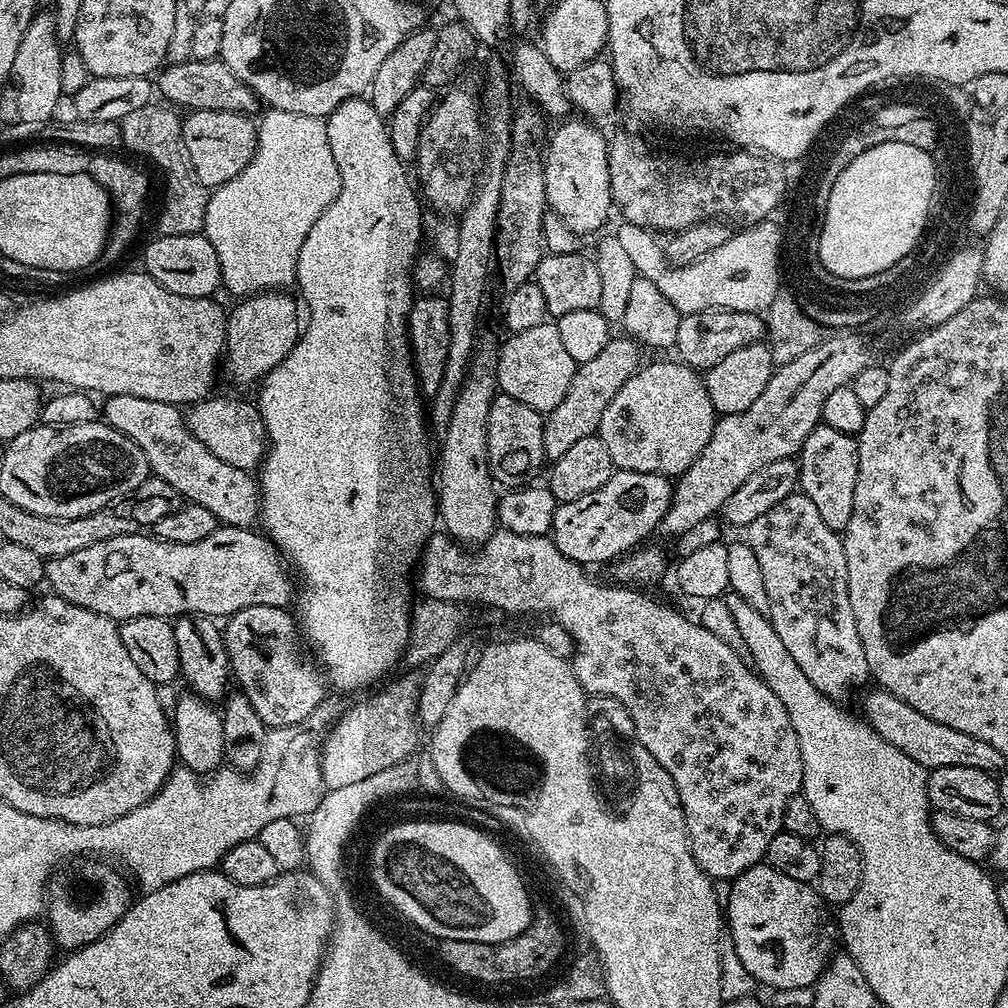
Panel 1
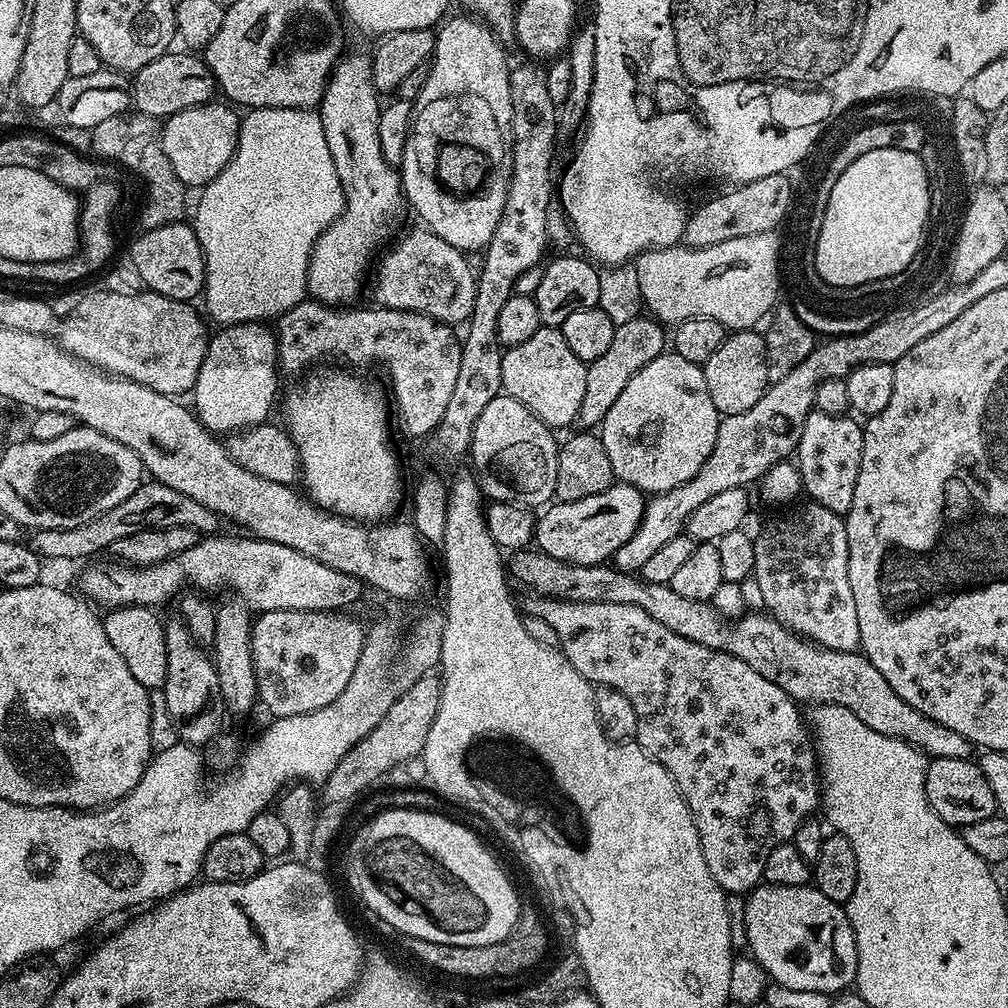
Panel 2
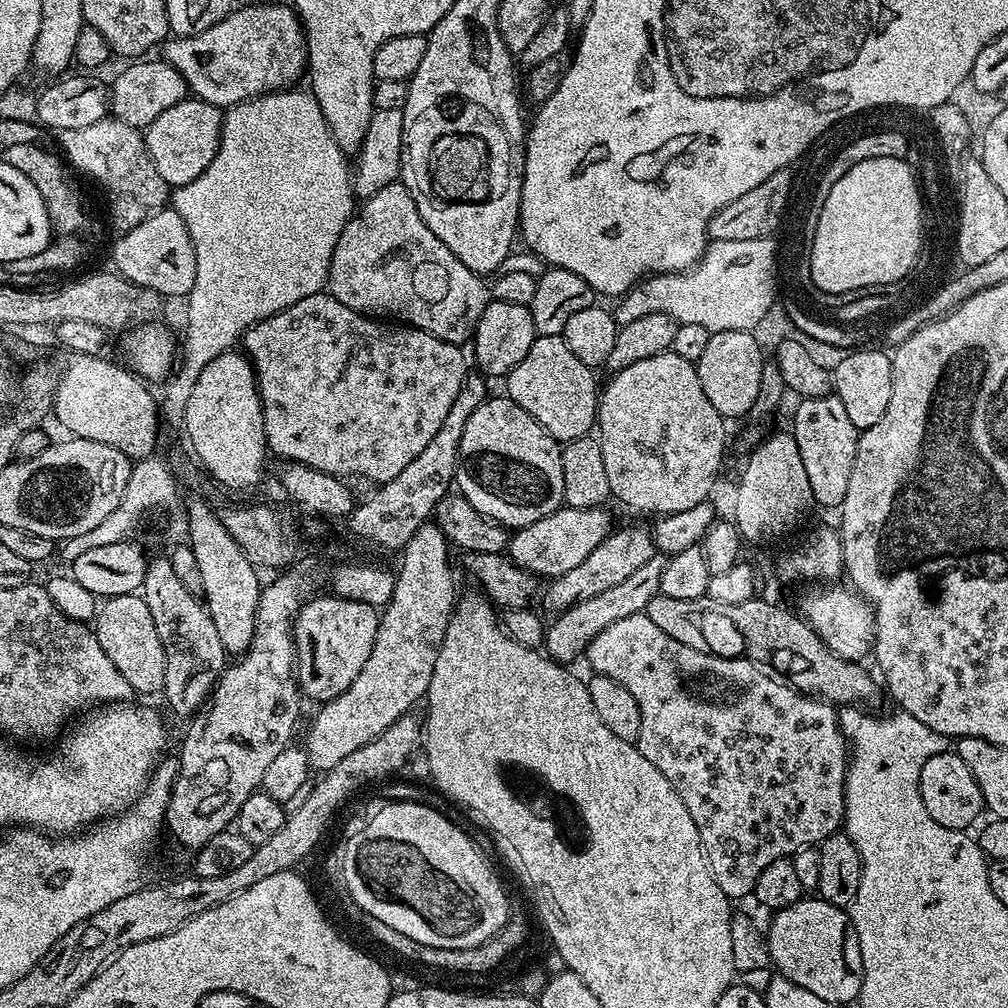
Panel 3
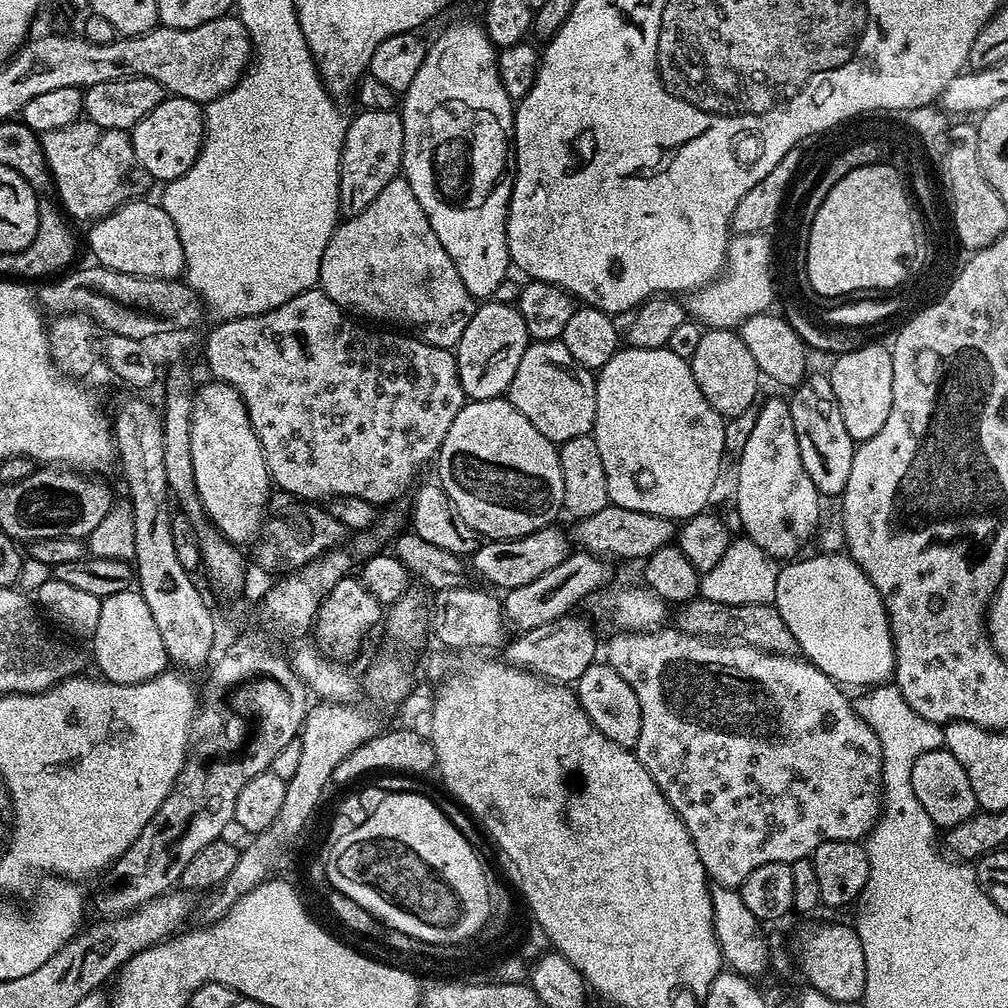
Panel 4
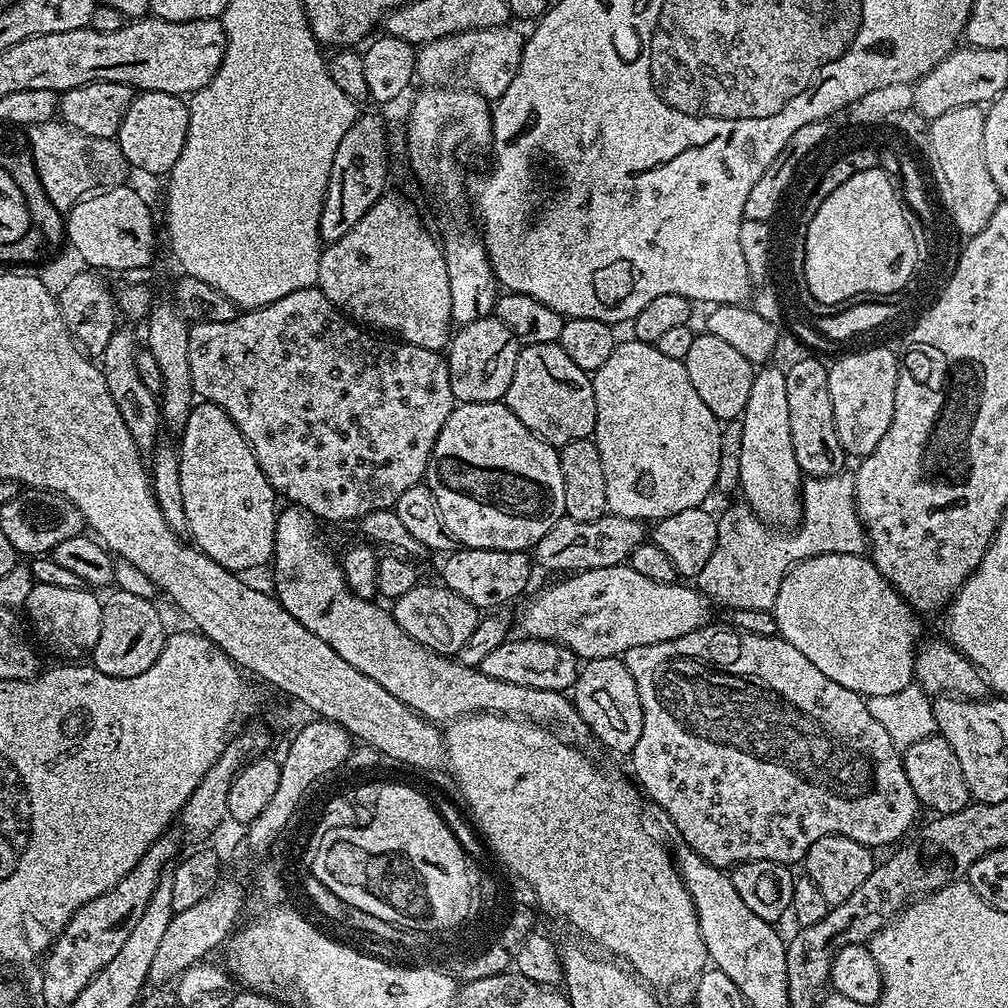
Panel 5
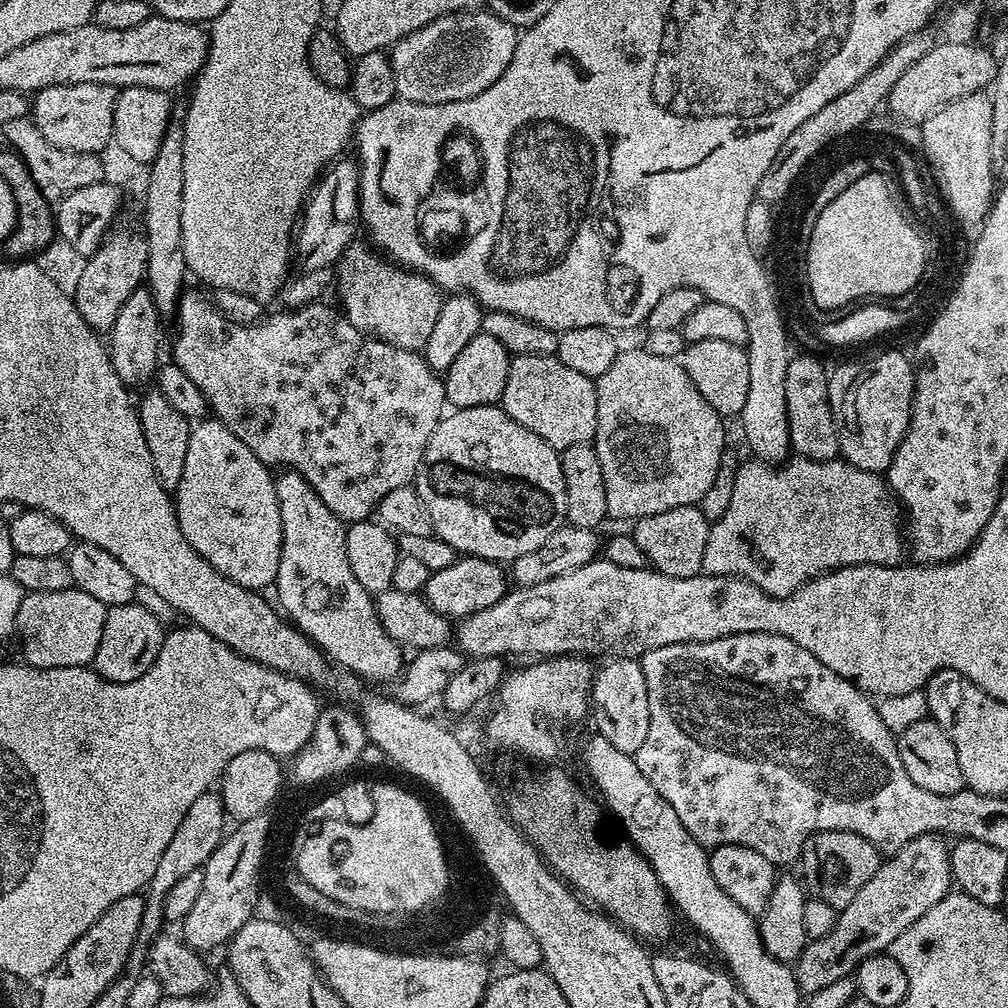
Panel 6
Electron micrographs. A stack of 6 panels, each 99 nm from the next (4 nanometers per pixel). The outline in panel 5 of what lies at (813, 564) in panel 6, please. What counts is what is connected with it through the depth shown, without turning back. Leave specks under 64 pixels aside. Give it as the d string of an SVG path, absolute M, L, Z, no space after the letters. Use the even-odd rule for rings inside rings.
M845 470L836 476L818 476L803 481L802 523L795 529L794 534L785 534L761 522L747 503L739 503L726 509L724 513L719 513L718 542L714 546L714 554L710 554L710 562L706 562L706 566L702 566L702 570L694 578L695 587L699 588L709 601L717 605L726 604L730 610L745 608L767 612L775 609L778 590L793 564L831 552L860 554L865 551L866 533L856 509L856 481L851 471Z

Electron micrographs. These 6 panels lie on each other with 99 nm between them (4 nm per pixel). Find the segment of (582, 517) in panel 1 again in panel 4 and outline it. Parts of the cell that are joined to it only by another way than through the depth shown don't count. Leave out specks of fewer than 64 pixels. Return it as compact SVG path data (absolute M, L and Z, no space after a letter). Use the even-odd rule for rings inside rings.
M549 526L539 528L537 532L531 532L522 538L488 540L481 543L472 553L470 557L471 571L475 575L477 572L485 580L485 582L483 581L485 585L493 584L493 586L488 586L493 589L500 588L496 590L526 586L526 582L534 582L534 578L542 578L542 574L546 574L546 570L554 570L554 566L558 566L558 562L562 562L568 557L570 540L565 533L564 536L556 529L556 526Z

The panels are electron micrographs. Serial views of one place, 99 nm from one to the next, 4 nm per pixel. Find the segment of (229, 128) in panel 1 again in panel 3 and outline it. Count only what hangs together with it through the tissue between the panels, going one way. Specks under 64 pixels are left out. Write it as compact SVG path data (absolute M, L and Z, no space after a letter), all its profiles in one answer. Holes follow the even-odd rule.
M189 98L162 110L148 128L143 129L144 145L164 181L173 189L194 182L198 174L214 162L214 154L220 145L220 131L224 125L224 112L210 102Z

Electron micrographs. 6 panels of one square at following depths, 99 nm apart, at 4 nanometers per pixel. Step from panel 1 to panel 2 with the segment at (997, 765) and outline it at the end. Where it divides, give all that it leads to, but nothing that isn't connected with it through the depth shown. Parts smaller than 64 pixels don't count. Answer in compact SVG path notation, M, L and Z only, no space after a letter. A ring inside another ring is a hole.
M521 550L511 553L506 560L506 572L513 585L521 584L524 588L533 588L531 591L538 596L547 596L549 600L569 600L570 602L618 602L638 606L650 614L657 622L662 622L668 630L674 630L674 634L682 634L682 638L690 638L690 642L698 642L707 648L713 648L719 652L728 652L738 657L742 662L750 666L750 670L758 670L762 678L772 680L779 688L786 690L786 694L797 702L805 702L810 706L818 704L837 704L846 706L854 718L859 718L870 730L878 730L878 734L886 734L886 738L898 738L910 746L924 753L925 756L937 760L938 758L962 758L969 759L973 755L974 745L958 730L950 730L950 726L942 726L942 722L934 722L934 718L926 718L922 710L914 710L910 702L902 702L898 694L894 694L890 682L874 670L874 666L859 651L839 652L824 648L821 644L815 644L805 636L799 636L786 626L782 626L774 617L760 610L752 610L738 620L725 620L709 601L694 602L694 598L682 598L671 584L655 584L640 579L639 575L630 572L620 572L615 566L602 564L571 564L562 562L550 554L539 550Z

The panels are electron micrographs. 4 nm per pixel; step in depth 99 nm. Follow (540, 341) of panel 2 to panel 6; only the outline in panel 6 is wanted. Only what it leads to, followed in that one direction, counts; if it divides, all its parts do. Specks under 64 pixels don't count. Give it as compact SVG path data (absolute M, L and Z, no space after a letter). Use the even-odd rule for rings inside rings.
M554 354L551 356L512 356L512 365L506 378L506 390L502 394L500 404L504 412L514 422L526 426L538 438L542 438L550 447L563 450L570 446L586 444L596 439L596 380L586 374L578 374L578 370L570 370L566 362L562 362Z

